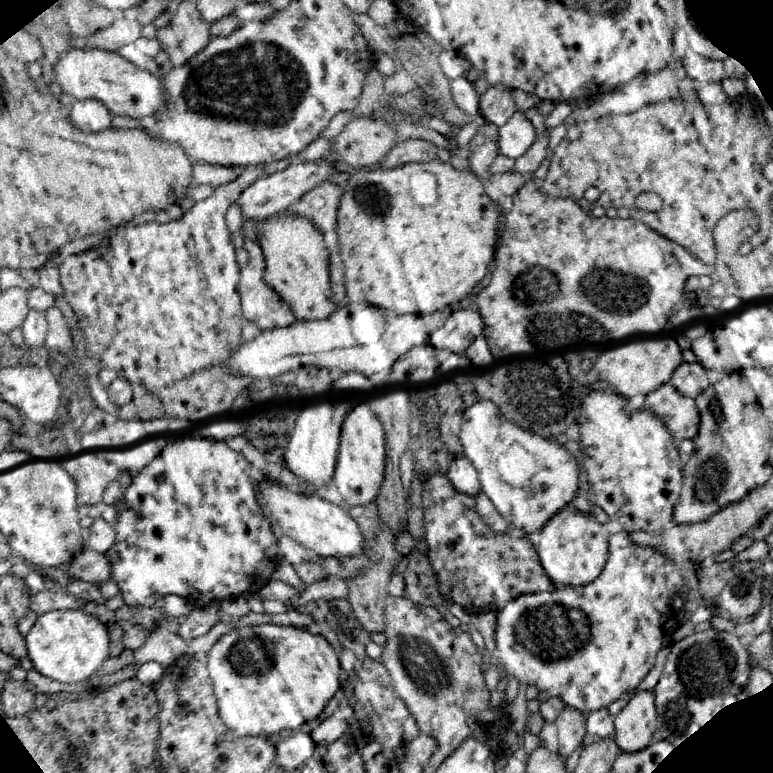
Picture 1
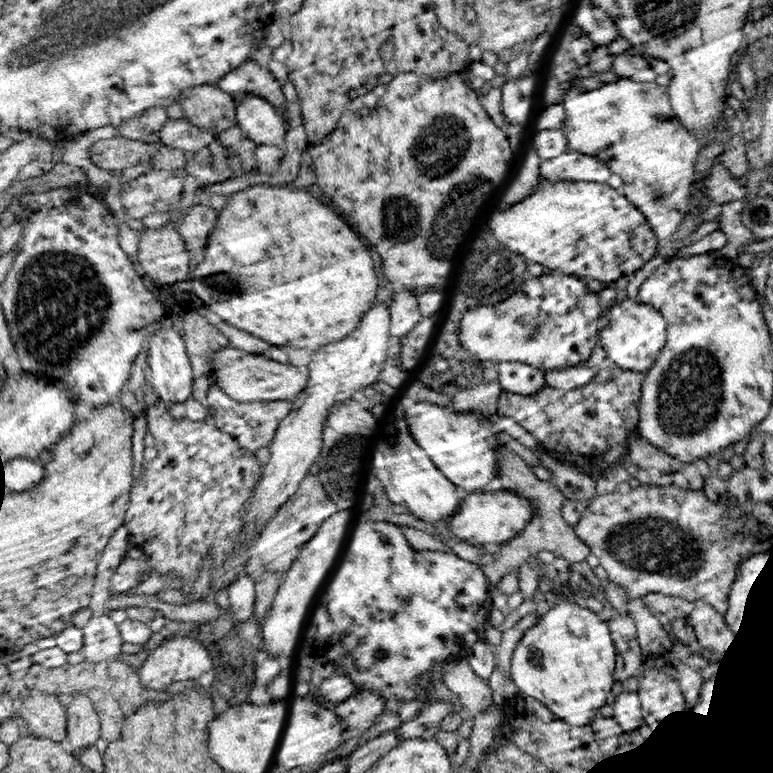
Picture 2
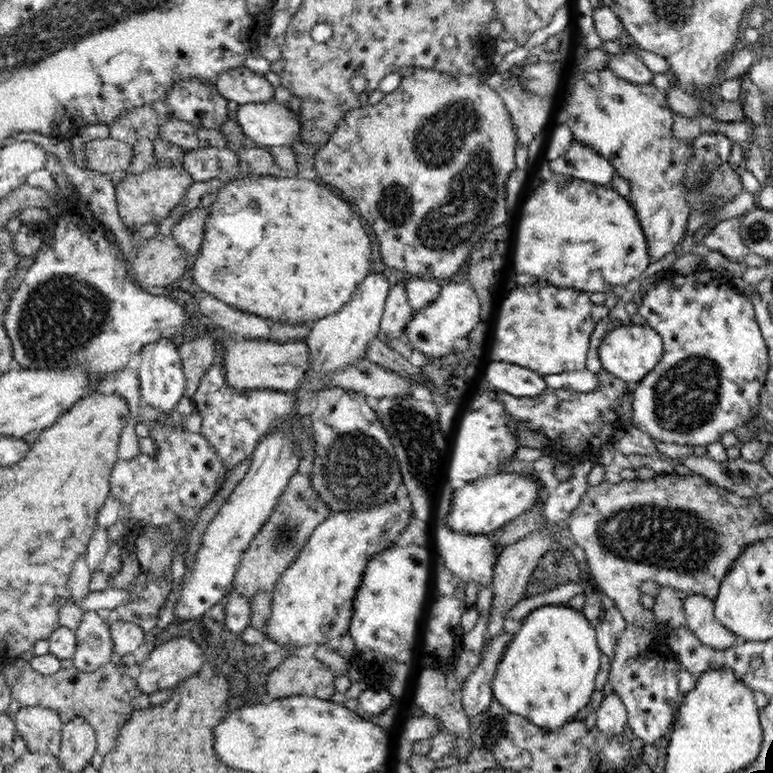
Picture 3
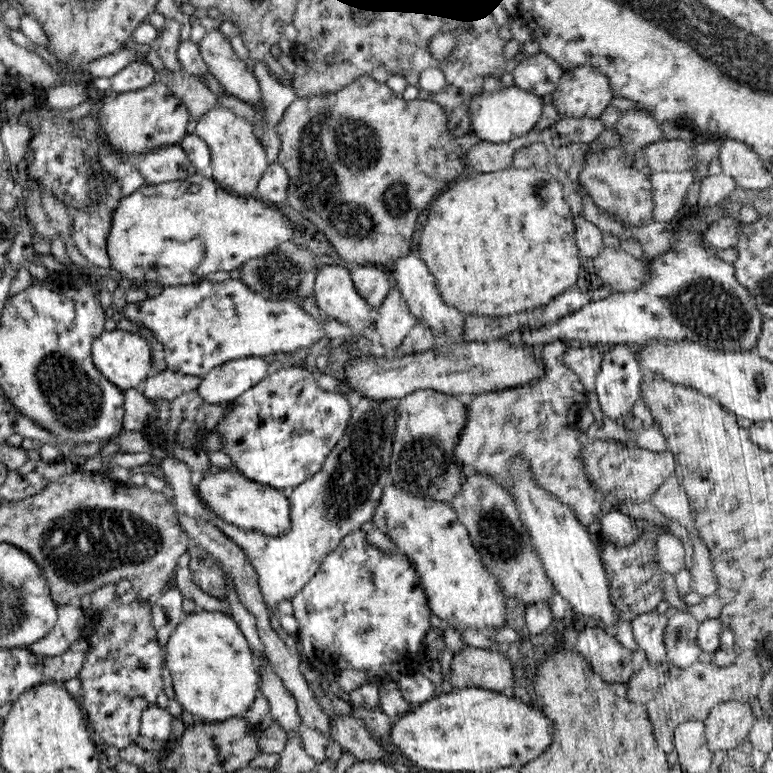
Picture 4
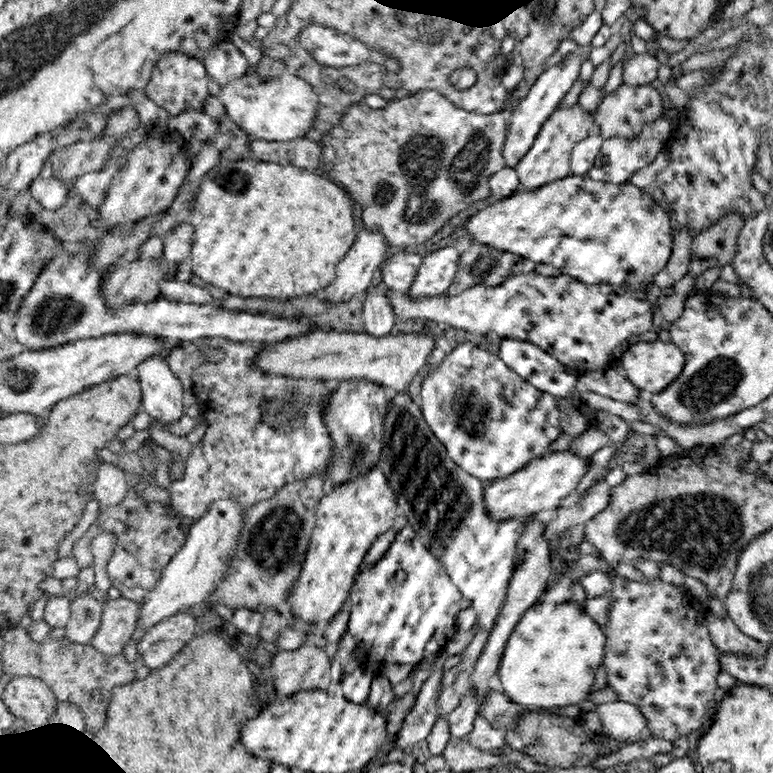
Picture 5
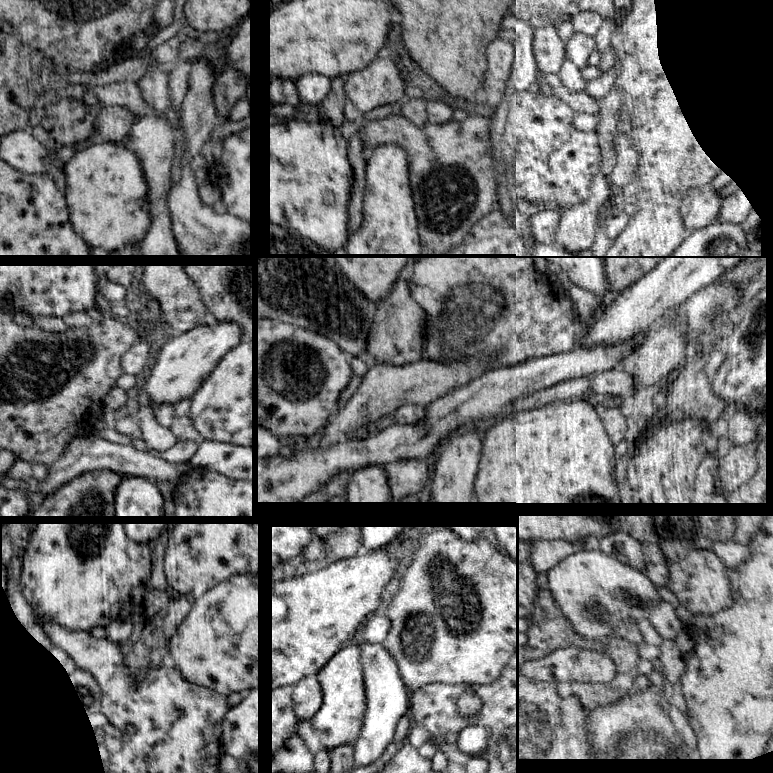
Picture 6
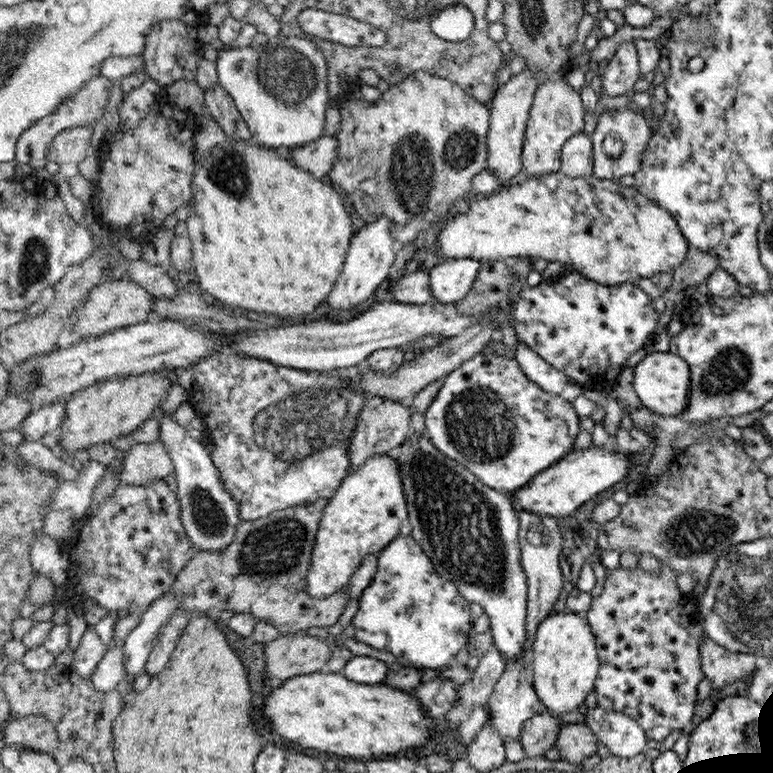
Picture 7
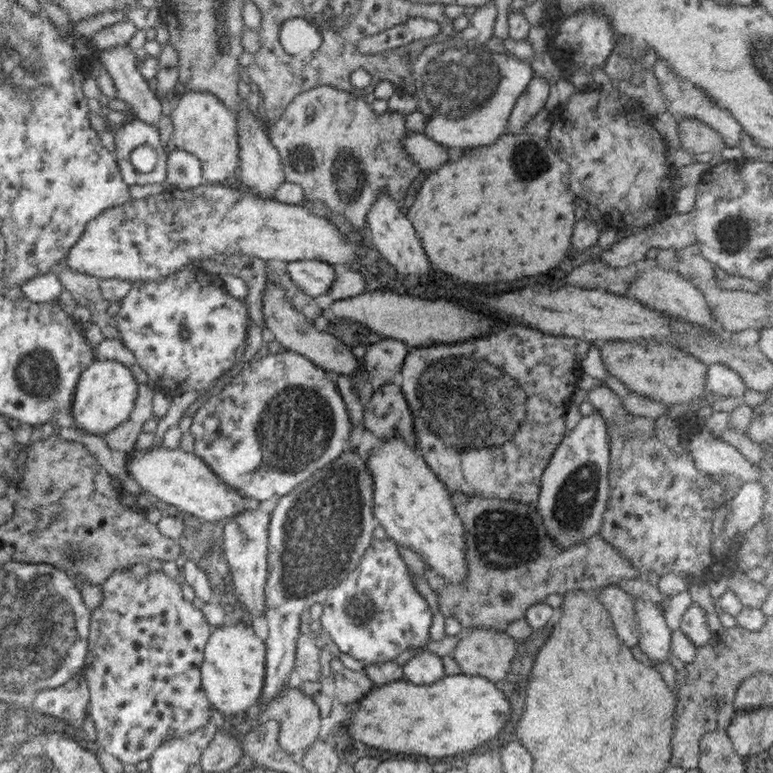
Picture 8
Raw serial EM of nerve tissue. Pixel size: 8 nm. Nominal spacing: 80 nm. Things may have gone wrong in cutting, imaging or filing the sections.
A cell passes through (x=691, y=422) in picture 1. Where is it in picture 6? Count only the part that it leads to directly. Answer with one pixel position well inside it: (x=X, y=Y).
(x=246, y=728)

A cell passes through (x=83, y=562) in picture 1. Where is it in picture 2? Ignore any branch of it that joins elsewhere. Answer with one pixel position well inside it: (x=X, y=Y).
(x=360, y=709)

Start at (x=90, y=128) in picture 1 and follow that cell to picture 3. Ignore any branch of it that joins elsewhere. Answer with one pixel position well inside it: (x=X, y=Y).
(x=4, y=451)

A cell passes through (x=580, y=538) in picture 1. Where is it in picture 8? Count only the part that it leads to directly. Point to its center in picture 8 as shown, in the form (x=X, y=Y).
(x=105, y=393)

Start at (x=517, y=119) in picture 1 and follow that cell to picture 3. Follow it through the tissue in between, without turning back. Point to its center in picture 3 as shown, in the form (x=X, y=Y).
(x=268, y=124)

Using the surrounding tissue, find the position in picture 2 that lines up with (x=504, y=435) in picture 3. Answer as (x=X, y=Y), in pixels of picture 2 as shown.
(x=516, y=444)

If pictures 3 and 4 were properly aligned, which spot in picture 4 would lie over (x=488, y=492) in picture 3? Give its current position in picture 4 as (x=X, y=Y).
(x=266, y=500)

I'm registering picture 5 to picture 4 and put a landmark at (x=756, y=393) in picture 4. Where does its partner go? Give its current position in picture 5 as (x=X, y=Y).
(x=20, y=395)

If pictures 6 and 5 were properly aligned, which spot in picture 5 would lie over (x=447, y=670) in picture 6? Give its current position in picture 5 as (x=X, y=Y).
(x=462, y=118)

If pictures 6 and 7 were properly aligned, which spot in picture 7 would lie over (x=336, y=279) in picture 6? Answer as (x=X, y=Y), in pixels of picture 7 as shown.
(x=411, y=498)

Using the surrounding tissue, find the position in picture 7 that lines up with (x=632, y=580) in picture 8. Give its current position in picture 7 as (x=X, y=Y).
(x=152, y=605)

